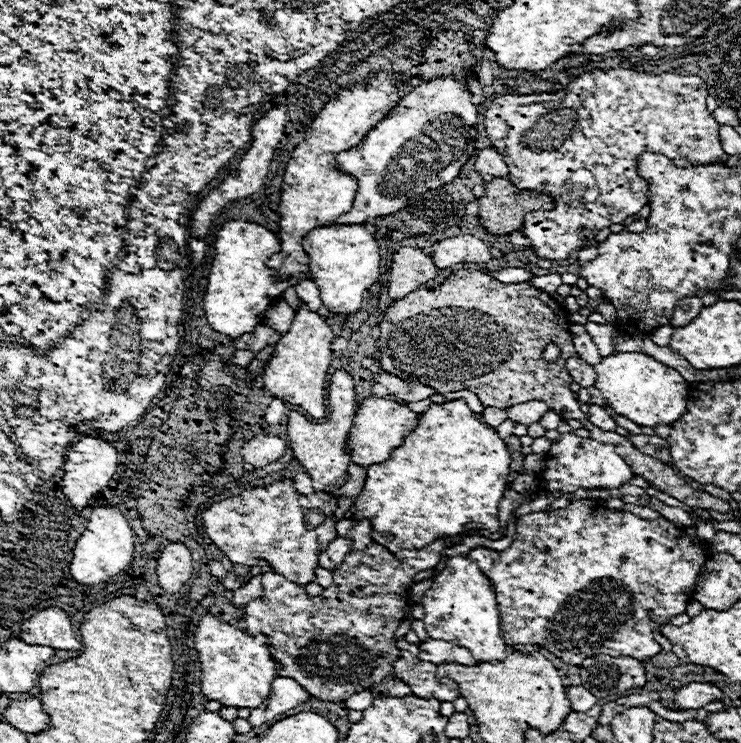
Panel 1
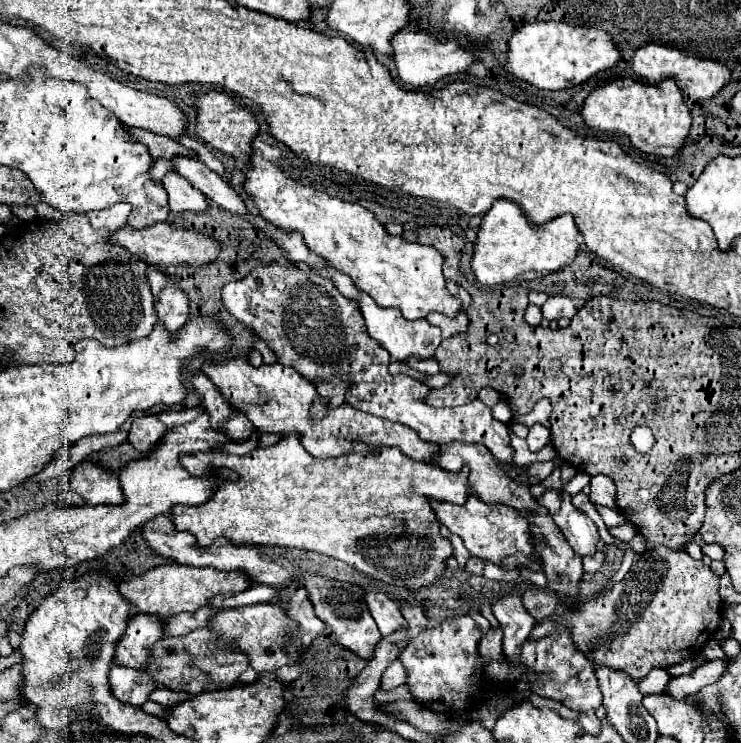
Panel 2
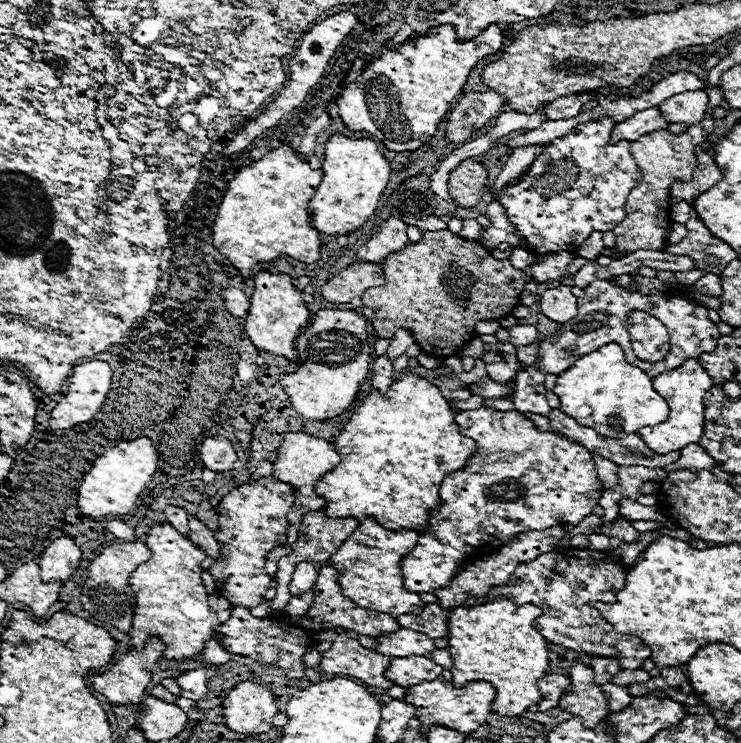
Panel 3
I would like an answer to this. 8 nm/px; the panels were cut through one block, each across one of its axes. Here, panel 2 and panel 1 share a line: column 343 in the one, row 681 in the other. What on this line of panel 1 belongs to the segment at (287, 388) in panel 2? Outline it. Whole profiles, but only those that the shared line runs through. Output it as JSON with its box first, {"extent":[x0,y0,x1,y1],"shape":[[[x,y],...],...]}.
{"extent":[394,638,460,702],"shape":[[[400,638],[396,644],[400,648],[400,658],[394,662],[394,672],[412,688],[414,694],[422,698],[436,698],[440,702],[452,702],[460,696],[454,680],[438,678],[432,662],[420,662],[416,658],[418,646],[408,644],[404,638]]]}

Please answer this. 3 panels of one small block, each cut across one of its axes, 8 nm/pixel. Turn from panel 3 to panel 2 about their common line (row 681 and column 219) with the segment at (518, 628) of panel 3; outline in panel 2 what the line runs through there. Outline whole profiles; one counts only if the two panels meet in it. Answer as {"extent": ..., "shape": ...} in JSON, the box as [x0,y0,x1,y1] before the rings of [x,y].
{"extent":[172,434,470,590],"shape":[[[284,434],[278,444],[254,448],[244,456],[210,450],[200,454],[182,454],[180,462],[196,478],[208,478],[212,470],[236,470],[238,474],[238,480],[222,482],[208,502],[200,506],[172,508],[174,526],[194,534],[198,546],[210,546],[214,540],[226,538],[232,544],[314,550],[338,558],[372,578],[414,590],[440,578],[446,558],[452,556],[452,544],[440,536],[438,518],[426,496],[462,504],[470,494],[466,468],[462,468],[458,474],[450,474],[434,462],[418,462],[408,458],[400,448],[380,446],[376,454],[372,446],[364,446],[364,442],[352,442],[352,450],[340,458],[312,458],[312,454],[300,446],[300,438],[296,438],[296,434]]]}

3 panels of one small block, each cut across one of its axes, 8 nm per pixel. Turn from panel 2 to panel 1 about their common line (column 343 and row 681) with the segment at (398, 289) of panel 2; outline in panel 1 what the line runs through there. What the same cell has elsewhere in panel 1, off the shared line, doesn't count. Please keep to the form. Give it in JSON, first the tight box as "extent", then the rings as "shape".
{"extent":[194,614,276,708],"shape":[[[206,614],[194,634],[198,658],[202,664],[202,694],[208,700],[218,700],[224,706],[254,708],[270,694],[270,680],[276,678],[276,662],[268,652],[264,634],[248,636],[234,626]]]}

